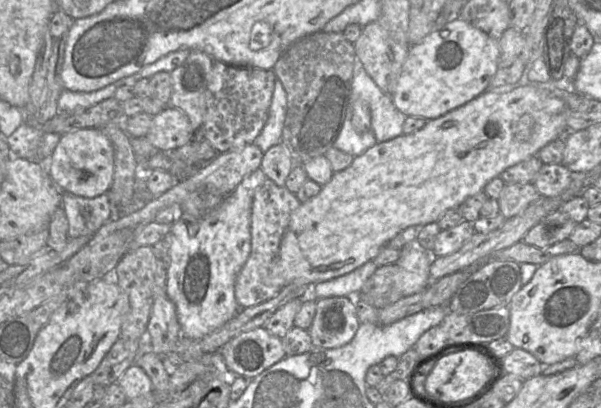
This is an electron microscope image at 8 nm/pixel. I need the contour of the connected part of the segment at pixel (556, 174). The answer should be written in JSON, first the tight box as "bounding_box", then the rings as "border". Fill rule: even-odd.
{"bounding_box":[532,164,572,197],"border":[[[543,164],[532,181],[542,197],[557,197],[572,181],[572,172],[561,164]]]}

